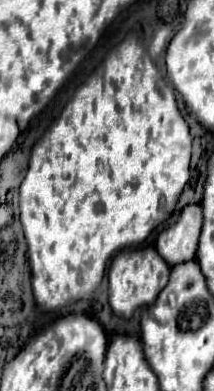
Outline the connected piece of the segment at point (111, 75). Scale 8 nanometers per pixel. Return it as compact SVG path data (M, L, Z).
M126 34L126 38L114 46L102 64L94 70L94 74L88 78L84 86L80 86L74 96L68 100L60 116L50 124L50 128L40 136L40 140L32 146L30 160L28 160L28 170L20 186L20 222L24 230L24 238L28 244L28 262L30 262L31 284L34 290L34 298L38 306L44 310L54 310L60 306L66 306L68 302L78 302L78 300L90 300L94 290L100 286L102 276L110 264L110 260L124 248L136 246L146 240L146 236L152 232L156 224L166 220L174 210L176 210L176 200L190 180L190 146L192 138L188 132L188 124L176 104L174 88L164 84L164 78L160 76L156 64L148 56L144 44L136 34Z

